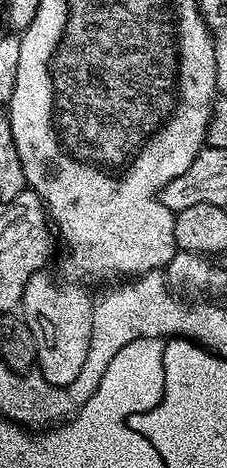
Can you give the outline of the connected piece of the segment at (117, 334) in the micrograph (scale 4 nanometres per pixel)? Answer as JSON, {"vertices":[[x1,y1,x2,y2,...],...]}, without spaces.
{"vertices":[[147,271,145,275,135,278,130,285,118,288,111,295,100,298,94,304,94,320,92,321,92,341,88,345,88,357,84,360,84,369,80,369,80,377,76,377,76,381,72,381,67,387,60,387,60,399,62,399,62,407,66,407,66,399,74,399,74,403,78,403,78,399,92,397,92,393,100,385,100,381,104,377,104,373,108,369,108,361,112,361,112,357,116,357,116,353,120,353,120,349,124,349,124,345,128,345,137,339,162,339,163,337,181,337,184,332,192,331,198,327,198,310,189,302,183,307,178,307,178,303,170,303,170,299,166,299,166,295,162,295,162,283,158,283,158,274,155,271]]}

